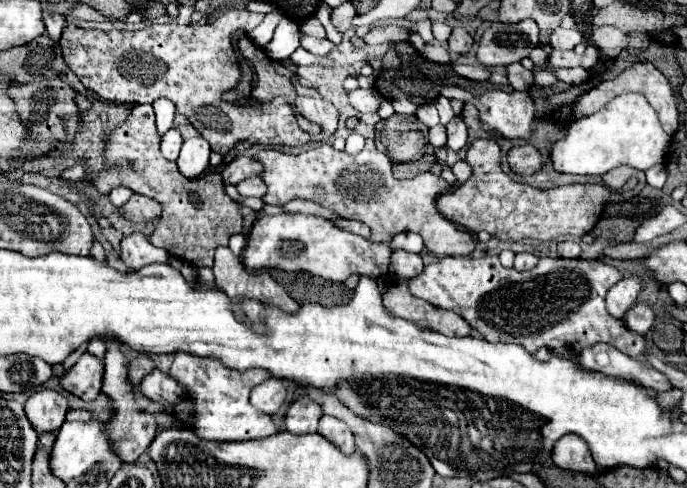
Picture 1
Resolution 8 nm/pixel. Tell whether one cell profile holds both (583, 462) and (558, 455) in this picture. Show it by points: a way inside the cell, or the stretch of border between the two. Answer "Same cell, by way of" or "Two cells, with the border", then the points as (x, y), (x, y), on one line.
Same cell, by way of (580, 464)

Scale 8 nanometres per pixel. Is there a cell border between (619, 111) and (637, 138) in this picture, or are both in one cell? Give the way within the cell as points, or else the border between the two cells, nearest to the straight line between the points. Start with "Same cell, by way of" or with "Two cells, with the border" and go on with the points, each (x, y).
Same cell, by way of (633, 138)

